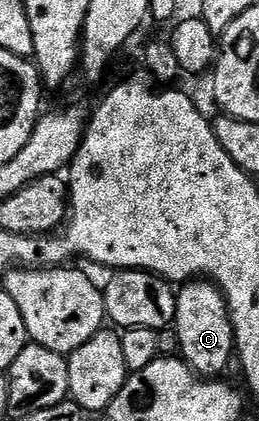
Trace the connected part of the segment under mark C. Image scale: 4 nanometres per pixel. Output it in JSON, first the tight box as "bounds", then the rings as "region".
{"bounds":[173,281,235,377],"region":[[[190,281],[177,291],[173,330],[179,337],[180,358],[202,377],[221,377],[235,359],[233,322],[225,294],[212,281]]]}

